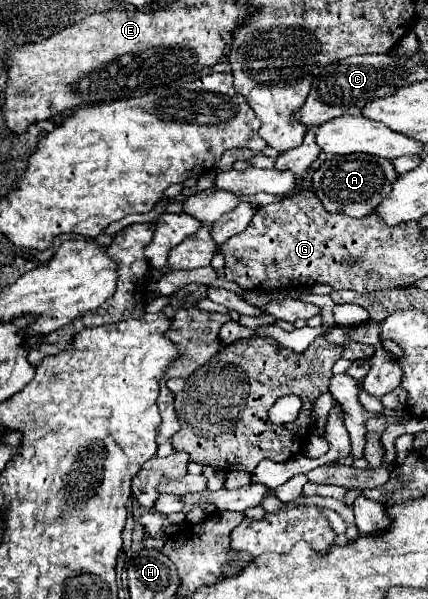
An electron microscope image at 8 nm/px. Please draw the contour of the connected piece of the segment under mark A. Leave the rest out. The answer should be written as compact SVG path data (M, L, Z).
M345 154L327 158L313 172L313 190L317 198L323 202L325 210L347 214L353 218L365 218L373 214L373 210L381 204L381 200L389 194L391 184L397 180L397 172L387 158L371 156L371 154Z

